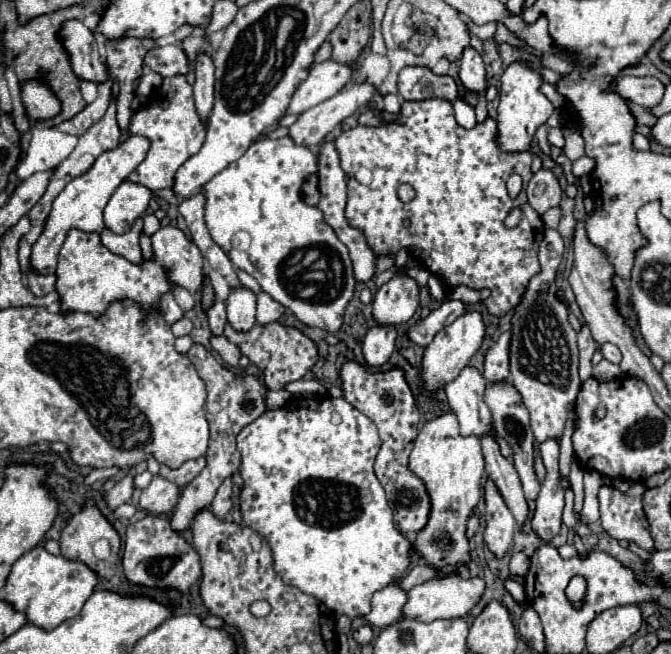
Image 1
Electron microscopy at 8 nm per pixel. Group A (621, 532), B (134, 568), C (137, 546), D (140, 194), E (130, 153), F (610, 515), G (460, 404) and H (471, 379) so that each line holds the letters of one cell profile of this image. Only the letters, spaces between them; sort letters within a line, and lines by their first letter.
A F
B C
D
E
G H

